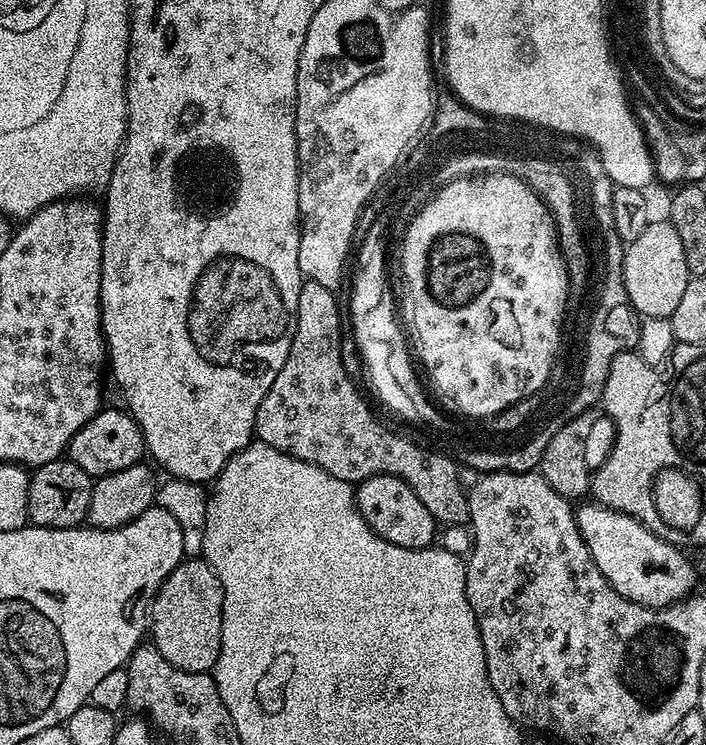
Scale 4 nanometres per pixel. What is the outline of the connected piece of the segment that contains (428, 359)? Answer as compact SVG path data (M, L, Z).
M501 174L464 176L458 180L450 181L448 184L445 184L440 188L432 199L425 204L425 206L421 208L417 215L409 222L408 228L404 232L402 243L399 245L398 249L400 249L400 272L404 275L404 306L402 302L402 320L406 325L407 335L410 337L411 351L414 353L419 367L421 369L424 367L425 370L428 371L428 376L432 379L433 386L436 387L437 390L461 412L461 417L496 416L500 414L500 412L507 410L511 404L518 403L519 400L525 399L528 396L535 395L536 392L547 384L552 366L557 363L558 360L558 355L554 353L553 349L556 347L556 333L559 327L560 309L563 307L564 278L568 275L568 271L564 265L564 256L559 250L559 238L556 235L555 218L553 218L547 205L544 204L542 197L540 197L531 186L516 176Z

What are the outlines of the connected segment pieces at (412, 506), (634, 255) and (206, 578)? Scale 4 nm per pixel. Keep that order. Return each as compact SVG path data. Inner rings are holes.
M390 474L371 476L355 485L354 491L356 508L362 514L362 518L366 518L370 530L386 538L386 542L394 542L394 546L403 548L433 547L435 540L432 539L436 536L438 522L430 514L430 510L422 506L418 494L414 494L414 490L410 490L410 486L402 482L402 478Z
M654 222L646 226L646 230L638 239L633 244L627 245L624 254L624 278L626 294L629 295L628 304L635 308L641 317L671 317L674 306L678 306L690 279L686 266L686 254L682 254L682 241L678 239L678 230L674 230L674 226L667 222L661 222L661 224Z
M185 558L164 581L150 609L150 640L176 668L212 672L222 642L224 591L216 571L203 558Z

